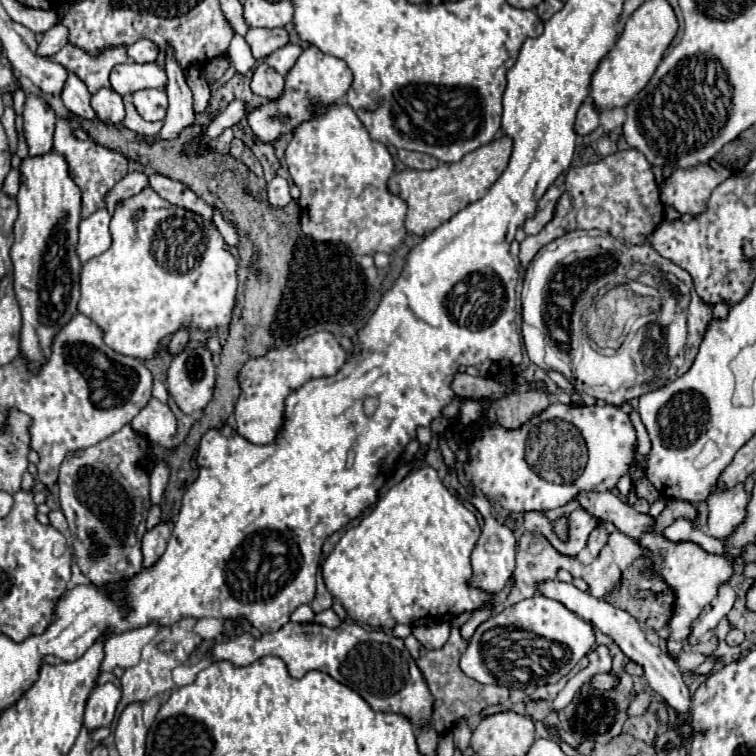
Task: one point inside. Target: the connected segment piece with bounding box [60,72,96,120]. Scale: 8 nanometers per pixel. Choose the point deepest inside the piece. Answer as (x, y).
(75, 95)

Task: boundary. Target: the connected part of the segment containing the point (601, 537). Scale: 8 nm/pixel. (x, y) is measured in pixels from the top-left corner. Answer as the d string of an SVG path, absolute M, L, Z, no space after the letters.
M598 524L598 526L592 530L592 534L590 534L590 538L588 538L588 550L592 552L592 556L598 556L600 550L606 546L608 534L610 534L610 532L608 532L602 524Z

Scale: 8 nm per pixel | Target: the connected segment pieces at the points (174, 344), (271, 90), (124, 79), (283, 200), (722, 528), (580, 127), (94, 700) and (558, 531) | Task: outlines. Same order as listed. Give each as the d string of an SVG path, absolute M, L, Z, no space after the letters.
M182 326L174 336L172 336L172 340L170 340L170 352L172 354L178 354L180 350L184 350L186 348L186 344L190 342L190 326Z
M262 62L254 70L254 76L252 76L252 92L258 94L258 96L264 96L268 100L276 100L276 98L280 98L282 90L284 90L284 76L270 70Z
M124 62L114 66L110 74L112 90L116 90L120 96L134 94L138 90L146 88L164 88L168 82L164 70L152 62L152 64L138 64L138 62Z
M276 176L266 186L266 190L268 190L268 200L270 200L272 206L280 206L282 208L282 206L292 202L292 196L290 196L290 190L288 190L288 182L284 178L280 178L280 176Z
M738 484L726 492L714 492L708 496L708 534L718 540L726 540L746 518L748 494Z
M586 100L586 102L580 106L578 114L576 114L576 122L574 122L576 134L586 136L586 134L594 132L594 130L598 128L598 118L600 118L600 114L598 114L596 106L594 106L590 100Z
M114 684L96 686L88 698L84 726L88 730L96 730L102 726L110 726L116 714L116 706L120 702L120 688Z
M566 514L558 516L558 518L552 522L552 528L554 528L554 534L556 534L562 542L568 540L568 520L566 520Z

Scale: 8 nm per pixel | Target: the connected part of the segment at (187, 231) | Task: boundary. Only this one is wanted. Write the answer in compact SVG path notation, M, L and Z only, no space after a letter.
M144 188L116 208L110 232L112 246L82 266L78 312L100 326L104 342L112 350L152 360L158 356L162 340L184 322L204 332L230 324L236 260L210 222L164 202L152 188Z

